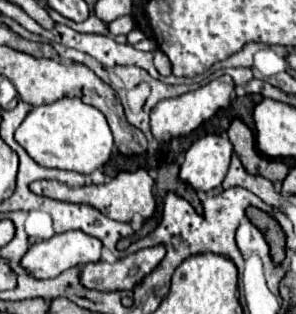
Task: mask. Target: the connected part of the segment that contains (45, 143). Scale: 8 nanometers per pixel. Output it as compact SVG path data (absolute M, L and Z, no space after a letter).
M58 99L50 105L32 107L22 125L16 129L16 141L42 167L68 169L76 173L92 173L102 167L112 153L114 139L104 113L80 99Z

